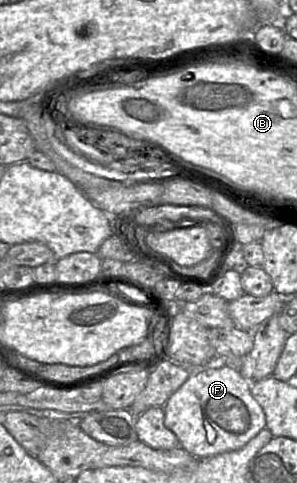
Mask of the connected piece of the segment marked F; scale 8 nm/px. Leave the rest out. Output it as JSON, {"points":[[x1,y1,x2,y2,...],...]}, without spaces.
{"points":[[226,365,196,370,163,409,166,427,178,437,181,447,199,459,241,449,266,425,264,411,251,394,250,382]]}

